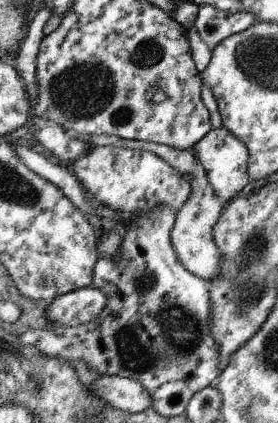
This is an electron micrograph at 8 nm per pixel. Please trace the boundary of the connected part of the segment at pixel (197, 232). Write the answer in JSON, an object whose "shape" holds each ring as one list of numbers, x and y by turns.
{"shape":[[70,130,70,138,82,138,86,142,90,142,93,146,110,145,115,147,122,147,127,149,140,149,143,151,150,151,156,154,158,158,163,158,164,162,176,168,182,174,190,174,192,182,190,182,190,196,184,202,184,206,180,208,180,212,174,219,174,226,170,230,170,242,174,248,175,253,179,257,179,261,196,277,203,278,204,280,212,282,212,278,220,278,222,274,222,252,219,246,216,246,215,238,212,238,212,230,223,212,223,199,215,193,214,188,210,186,208,178,206,178,206,170,202,168,202,164,196,160,194,156,194,148,190,150,178,150,160,143,151,143,148,141,136,141,132,139,120,138,116,135,102,134,102,135,82,135,78,132,74,133]]}

